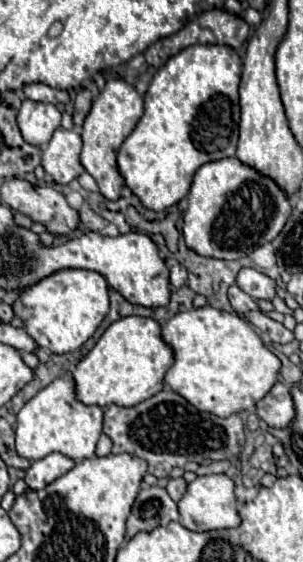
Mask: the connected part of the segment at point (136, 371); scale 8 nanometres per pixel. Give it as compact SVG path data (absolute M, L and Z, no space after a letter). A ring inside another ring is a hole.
M127 316L113 322L93 350L73 370L75 394L87 406L135 406L163 388L163 376L173 364L173 350L161 338L161 326L153 318Z

